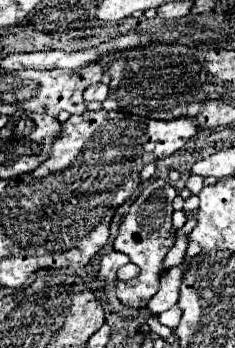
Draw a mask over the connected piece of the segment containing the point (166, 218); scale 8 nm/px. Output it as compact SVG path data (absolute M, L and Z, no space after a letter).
M152 179L130 205L130 211L120 223L118 235L114 239L114 249L126 253L130 261L140 267L140 275L136 279L116 283L116 297L134 309L144 307L146 301L158 291L160 275L162 275L162 259L176 241L174 227L172 227L172 211L174 211L172 199L174 197L176 197L176 189L168 181Z

